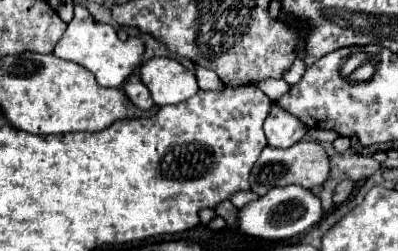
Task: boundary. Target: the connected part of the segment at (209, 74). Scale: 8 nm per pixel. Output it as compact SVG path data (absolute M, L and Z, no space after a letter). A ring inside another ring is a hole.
M196 67L196 79L198 79L200 89L204 89L204 91L218 91L218 89L226 87L214 71L204 69L204 67Z

